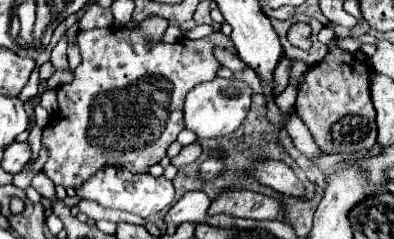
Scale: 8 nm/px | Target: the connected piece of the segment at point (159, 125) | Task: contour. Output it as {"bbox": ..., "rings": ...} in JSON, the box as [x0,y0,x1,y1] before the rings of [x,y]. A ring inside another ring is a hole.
{"bbox":[41,17,235,187],"rings":[[[149,17],[149,19],[145,19],[145,21],[139,23],[139,29],[121,29],[121,27],[115,29],[115,27],[109,27],[109,29],[79,31],[77,41],[79,41],[79,51],[81,51],[81,65],[71,71],[71,73],[73,73],[73,81],[71,81],[69,85],[59,85],[59,87],[55,89],[55,93],[57,93],[57,111],[51,115],[47,127],[43,129],[43,139],[41,139],[41,141],[43,141],[43,147],[45,147],[47,153],[49,153],[49,157],[47,157],[47,161],[45,161],[43,169],[41,169],[41,173],[45,173],[55,185],[77,187],[77,185],[81,185],[87,177],[91,177],[93,173],[97,173],[103,165],[117,165],[117,167],[127,169],[127,171],[131,171],[131,173],[147,173],[149,167],[153,167],[155,163],[159,163],[159,161],[165,157],[167,147],[177,139],[179,131],[185,127],[185,125],[183,125],[183,103],[185,103],[185,95],[187,95],[195,85],[215,79],[217,69],[219,69],[219,61],[217,61],[217,59],[213,57],[213,53],[211,53],[213,47],[215,47],[215,45],[223,45],[225,49],[229,49],[229,51],[235,55],[235,47],[233,47],[233,43],[231,43],[231,39],[225,37],[223,33],[213,33],[213,35],[203,37],[203,39],[197,39],[197,41],[179,39],[179,41],[175,41],[175,43],[171,43],[171,45],[165,45],[165,43],[161,43],[159,39],[163,37],[167,25],[169,25],[169,21],[165,21],[165,19],[161,19],[161,17]],[[145,37],[155,39],[157,45],[149,49]]]}

